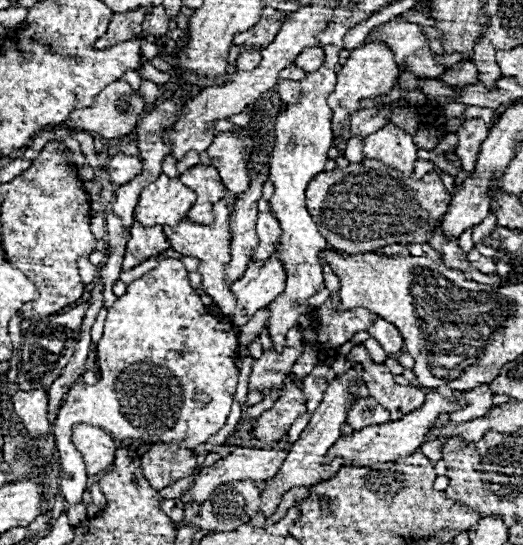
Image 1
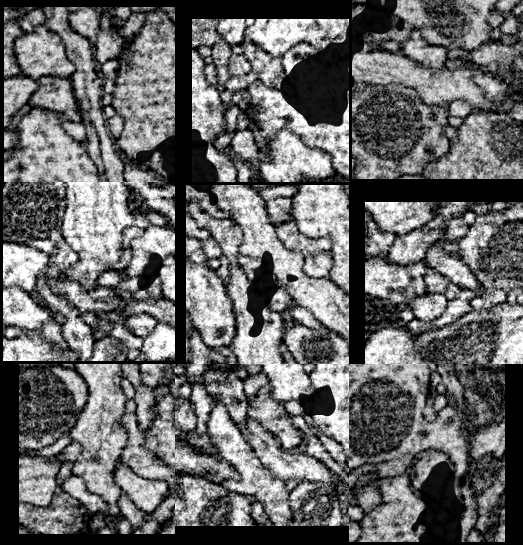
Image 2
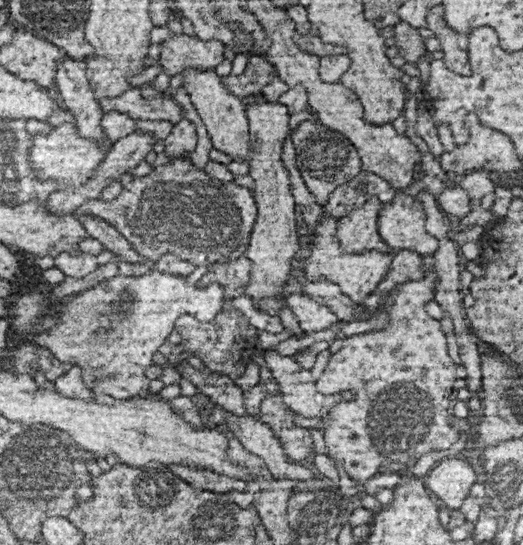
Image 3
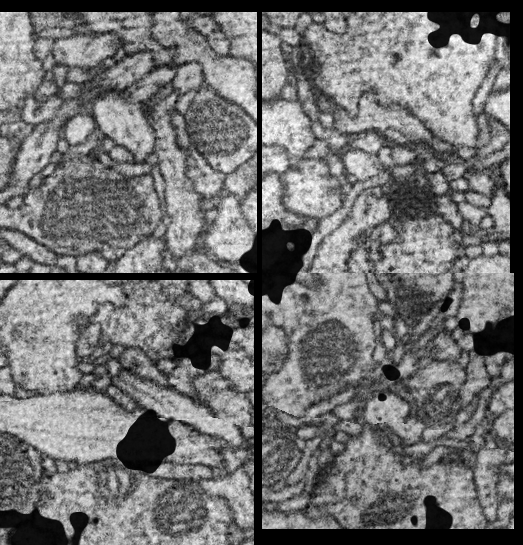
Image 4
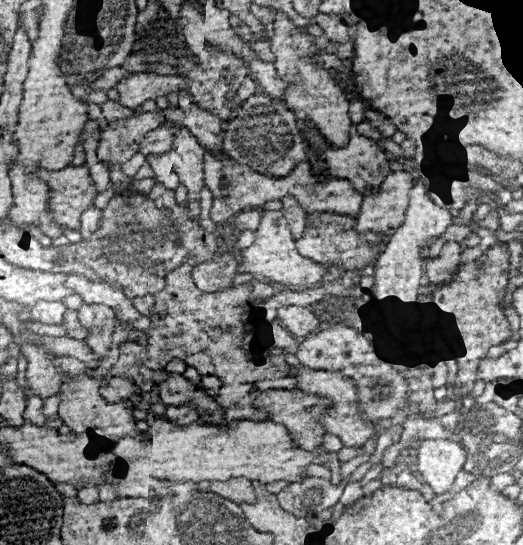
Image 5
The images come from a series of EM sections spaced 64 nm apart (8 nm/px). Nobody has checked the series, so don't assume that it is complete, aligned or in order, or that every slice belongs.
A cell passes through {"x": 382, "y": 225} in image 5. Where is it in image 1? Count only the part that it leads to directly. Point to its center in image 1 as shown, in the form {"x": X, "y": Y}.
{"x": 166, "y": 201}

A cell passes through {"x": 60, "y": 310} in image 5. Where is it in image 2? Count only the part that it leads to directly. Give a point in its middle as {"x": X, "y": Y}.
{"x": 425, "y": 309}

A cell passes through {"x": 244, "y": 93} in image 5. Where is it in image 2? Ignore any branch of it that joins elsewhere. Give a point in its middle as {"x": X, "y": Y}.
{"x": 279, "y": 298}

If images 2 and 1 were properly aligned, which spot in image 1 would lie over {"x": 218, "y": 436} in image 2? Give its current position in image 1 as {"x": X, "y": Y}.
{"x": 328, "y": 431}

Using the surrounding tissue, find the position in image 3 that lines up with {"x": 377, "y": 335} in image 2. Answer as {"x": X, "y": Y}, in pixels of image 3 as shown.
{"x": 24, "y": 288}

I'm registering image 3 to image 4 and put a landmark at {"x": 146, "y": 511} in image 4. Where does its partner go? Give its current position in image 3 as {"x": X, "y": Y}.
{"x": 181, "y": 521}

